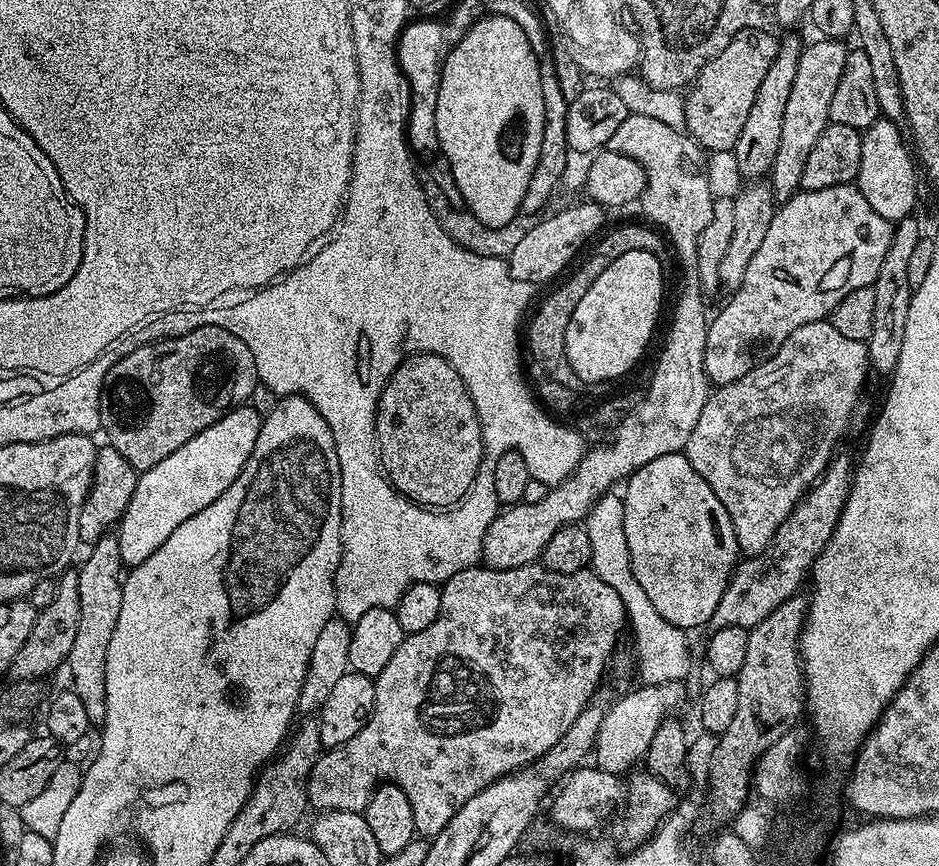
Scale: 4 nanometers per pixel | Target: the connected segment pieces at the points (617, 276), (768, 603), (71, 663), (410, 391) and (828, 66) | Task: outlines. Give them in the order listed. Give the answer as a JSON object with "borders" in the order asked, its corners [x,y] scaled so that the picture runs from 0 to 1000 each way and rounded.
{"borders":[[[[667,289],[667,293],[644,304],[637,321],[633,321],[633,330],[628,330],[620,349],[611,353],[611,367],[607,367],[603,376],[603,413],[614,440],[643,443],[646,439],[656,439],[667,433],[685,413],[699,383],[699,368],[707,351],[707,309],[703,304],[704,297],[688,289]]],[[[895,525],[887,529],[873,553],[848,581],[837,603],[829,607],[820,630],[816,630],[812,640],[792,642],[785,650],[769,686],[769,695],[765,695],[765,704],[760,704],[758,710],[756,721],[759,726],[773,723],[798,726],[807,723],[807,718],[829,704],[833,695],[849,687],[855,674],[857,678],[871,640],[880,635],[880,626],[884,626],[884,617],[888,617],[888,607],[892,607],[892,598],[907,564],[908,548],[908,532]]],[[[116,617],[93,634],[94,643],[83,656],[83,733],[70,763],[72,781],[77,784],[75,797],[83,801],[92,820],[95,837],[110,837],[113,829],[113,751],[117,751],[117,737],[126,723],[126,709],[130,709],[130,662],[133,651],[128,639],[128,625]]],[[[447,406],[435,411],[423,423],[400,467],[400,512],[406,544],[413,558],[435,577],[448,585],[471,589],[494,576],[514,531],[515,507],[499,448],[479,419],[461,406]]],[[[870,45],[870,51],[860,51],[850,72],[850,87],[846,89],[846,99],[841,104],[841,113],[837,117],[837,133],[833,136],[833,156],[829,163],[829,178],[824,178],[824,187],[820,200],[820,216],[827,232],[840,231],[853,221],[854,196],[863,182],[863,173],[867,173],[867,164],[875,159],[875,150],[884,140],[884,117],[888,113],[888,104],[892,104],[892,90],[897,90],[897,76],[901,76],[904,57],[899,55],[898,45]]]]}

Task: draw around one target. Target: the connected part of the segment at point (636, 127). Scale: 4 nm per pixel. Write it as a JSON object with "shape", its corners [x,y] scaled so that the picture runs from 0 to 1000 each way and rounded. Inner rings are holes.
{"shape":[[[673,130],[654,150],[645,171],[649,176],[667,178],[684,191],[689,202],[689,214],[679,236],[689,252],[687,255],[702,264],[715,290],[717,286],[726,307],[727,333],[718,353],[688,460],[684,460],[673,475],[666,477],[663,487],[655,495],[655,510],[647,508],[623,521],[608,548],[592,562],[587,562],[581,575],[571,581],[542,583],[529,592],[512,633],[512,650],[520,656],[550,657],[570,650],[593,612],[621,602],[632,583],[649,569],[654,559],[659,560],[678,542],[705,524],[727,521],[758,454],[751,431],[752,386],[756,365],[752,363],[751,338],[742,314],[743,275],[748,275],[748,266],[752,266],[756,258],[760,234],[758,208],[754,204],[754,189],[750,186],[752,177],[732,151]],[[707,236],[720,236],[720,249],[707,249]]]}

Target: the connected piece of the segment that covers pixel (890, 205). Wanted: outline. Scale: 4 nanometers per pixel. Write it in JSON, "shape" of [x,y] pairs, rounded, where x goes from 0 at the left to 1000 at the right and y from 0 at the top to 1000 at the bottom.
{"shape":[[[938,136],[919,149],[918,192],[914,194],[909,211],[934,247],[951,256],[968,253],[976,236],[976,203],[978,208],[978,189],[957,142]]]}

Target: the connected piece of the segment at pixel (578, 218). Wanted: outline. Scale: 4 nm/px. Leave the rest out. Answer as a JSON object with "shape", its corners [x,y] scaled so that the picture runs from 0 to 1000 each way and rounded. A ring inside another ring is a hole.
{"shape":[[[621,234],[609,236],[606,240],[592,245],[585,254],[575,254],[568,263],[562,263],[555,273],[548,274],[547,289],[539,298],[543,316],[548,323],[575,330],[583,323],[590,322],[621,289],[622,281],[630,271],[634,274],[644,262],[642,261],[643,249],[645,249],[644,241],[638,236]]]}

